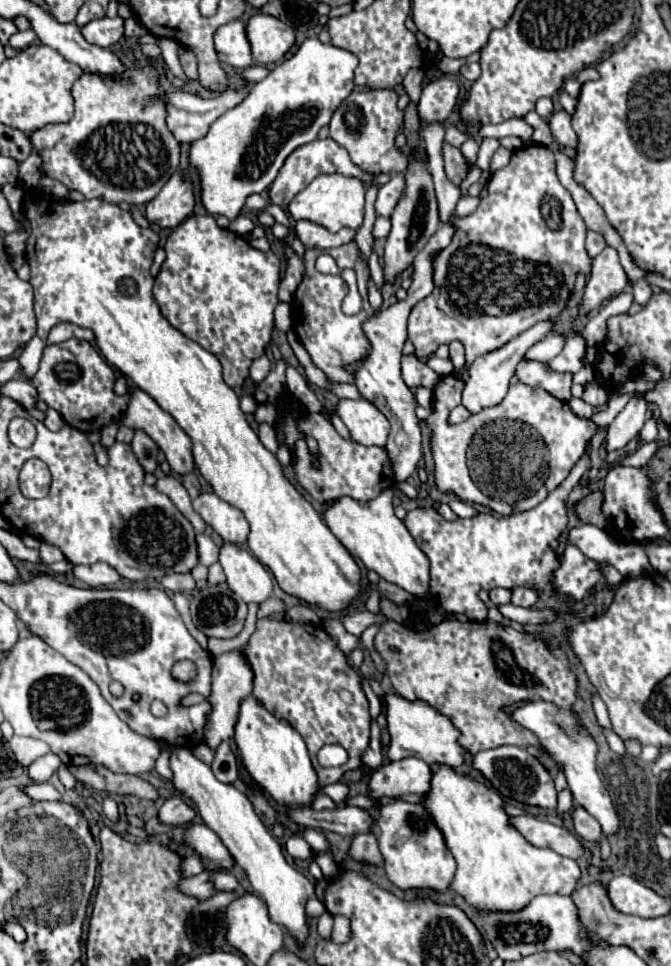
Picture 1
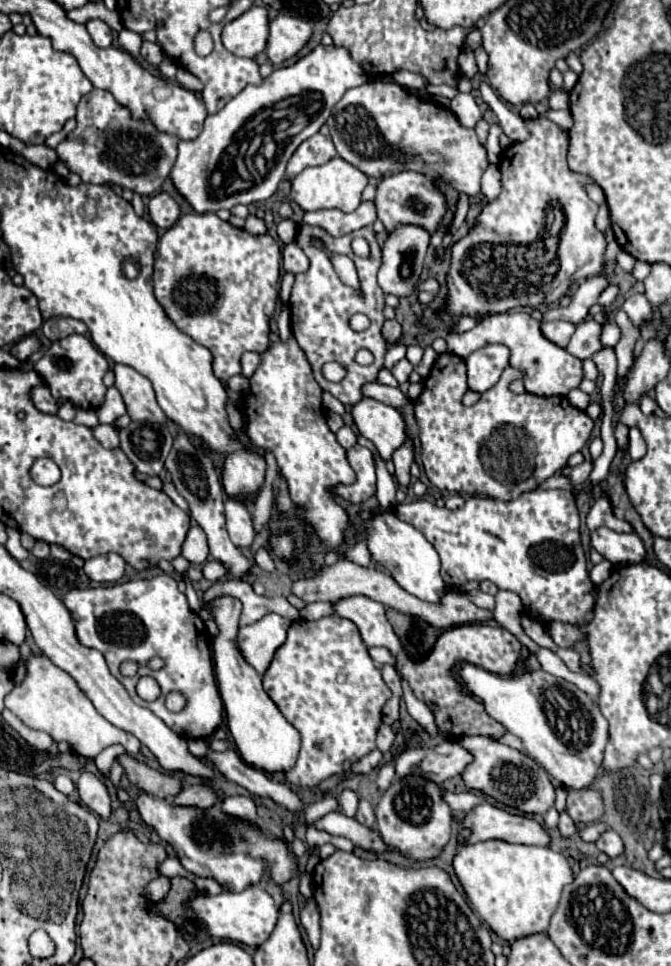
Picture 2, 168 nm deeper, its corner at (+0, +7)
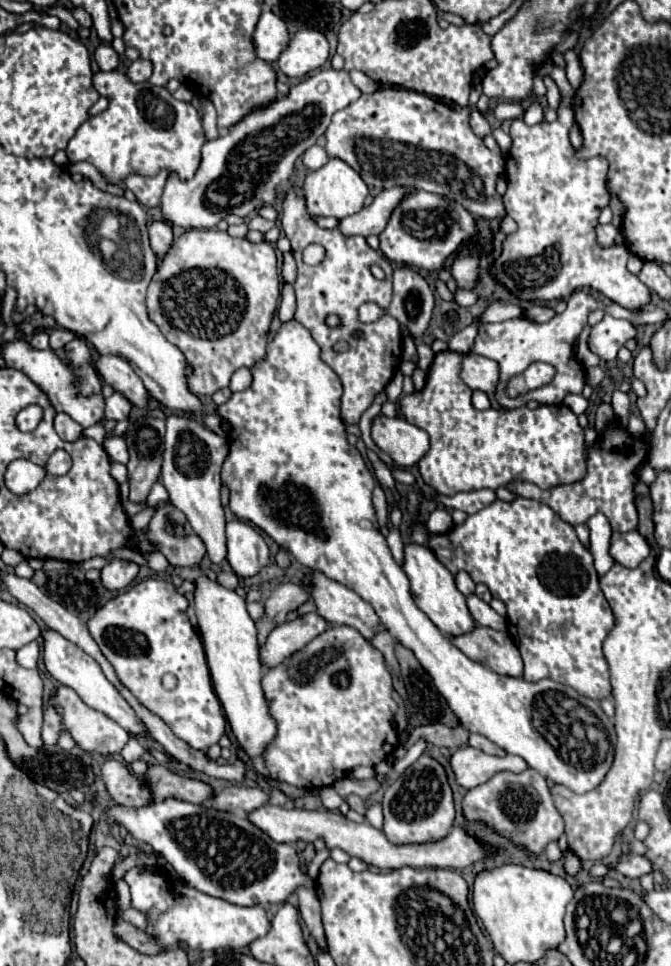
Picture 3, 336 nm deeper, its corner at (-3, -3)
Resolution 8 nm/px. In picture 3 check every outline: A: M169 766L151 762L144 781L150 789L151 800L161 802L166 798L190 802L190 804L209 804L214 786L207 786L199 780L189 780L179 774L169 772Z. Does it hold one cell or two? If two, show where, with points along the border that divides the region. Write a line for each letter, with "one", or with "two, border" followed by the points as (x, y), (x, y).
A: one

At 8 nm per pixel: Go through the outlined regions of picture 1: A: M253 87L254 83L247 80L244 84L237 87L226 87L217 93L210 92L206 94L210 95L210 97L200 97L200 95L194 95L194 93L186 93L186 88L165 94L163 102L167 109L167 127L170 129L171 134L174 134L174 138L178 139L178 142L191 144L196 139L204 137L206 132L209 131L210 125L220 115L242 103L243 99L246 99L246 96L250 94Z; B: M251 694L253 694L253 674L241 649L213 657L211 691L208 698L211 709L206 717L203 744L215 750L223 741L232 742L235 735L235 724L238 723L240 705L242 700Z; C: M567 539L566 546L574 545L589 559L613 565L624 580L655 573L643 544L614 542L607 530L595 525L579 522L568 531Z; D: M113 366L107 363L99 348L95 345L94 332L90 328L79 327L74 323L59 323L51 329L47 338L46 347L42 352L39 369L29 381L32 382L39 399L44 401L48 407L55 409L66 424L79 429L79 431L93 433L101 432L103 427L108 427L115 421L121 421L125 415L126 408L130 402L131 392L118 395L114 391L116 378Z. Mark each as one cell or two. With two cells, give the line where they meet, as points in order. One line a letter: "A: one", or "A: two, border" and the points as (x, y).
A: one
B: one
C: one
D: two, border (47, 344), (61, 342), (73, 337), (85, 339), (94, 344)

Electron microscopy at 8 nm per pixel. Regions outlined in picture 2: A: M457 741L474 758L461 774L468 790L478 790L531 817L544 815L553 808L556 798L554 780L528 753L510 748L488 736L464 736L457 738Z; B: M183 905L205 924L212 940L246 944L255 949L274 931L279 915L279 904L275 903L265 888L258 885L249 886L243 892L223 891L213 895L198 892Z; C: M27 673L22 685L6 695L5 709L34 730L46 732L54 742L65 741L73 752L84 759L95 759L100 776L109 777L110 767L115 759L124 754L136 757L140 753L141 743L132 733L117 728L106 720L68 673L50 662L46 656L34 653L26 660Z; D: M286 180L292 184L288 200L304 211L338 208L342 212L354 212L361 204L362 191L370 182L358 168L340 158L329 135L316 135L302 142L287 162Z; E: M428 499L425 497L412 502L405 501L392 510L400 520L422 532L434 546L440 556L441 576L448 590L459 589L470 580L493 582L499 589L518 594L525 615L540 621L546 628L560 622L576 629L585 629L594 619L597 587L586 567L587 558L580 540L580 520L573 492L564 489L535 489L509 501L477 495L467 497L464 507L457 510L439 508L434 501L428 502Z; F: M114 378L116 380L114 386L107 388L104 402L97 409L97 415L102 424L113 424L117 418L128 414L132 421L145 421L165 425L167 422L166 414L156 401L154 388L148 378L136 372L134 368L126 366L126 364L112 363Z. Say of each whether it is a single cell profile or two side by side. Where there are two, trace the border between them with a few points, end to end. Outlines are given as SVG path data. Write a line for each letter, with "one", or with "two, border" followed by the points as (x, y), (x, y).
A: one
B: one
C: two, border (127, 752), (119, 743), (113, 743), (94, 758)
D: two, border (337, 155), (319, 165), (304, 167), (288, 180)
E: one
F: two, border (114, 385), (119, 391), (127, 412)

